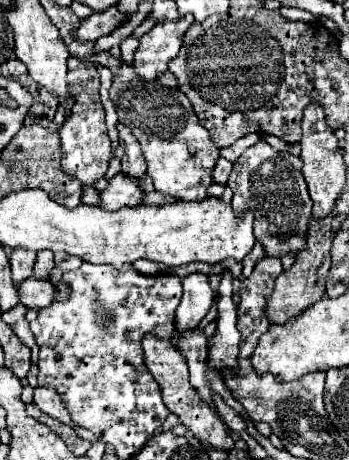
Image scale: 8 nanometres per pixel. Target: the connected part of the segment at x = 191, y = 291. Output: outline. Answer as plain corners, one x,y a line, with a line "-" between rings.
199,272
181,278
181,284
183,284
183,298
177,308
175,326
177,326
177,330
197,328
197,324
211,310
215,292
209,286
209,278

